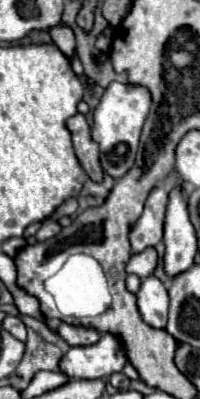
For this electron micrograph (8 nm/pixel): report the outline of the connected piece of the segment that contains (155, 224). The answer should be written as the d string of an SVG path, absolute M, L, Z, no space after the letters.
M163 184L155 186L145 202L141 218L133 224L129 232L129 242L133 254L143 252L149 246L155 246L163 238L163 220L165 220L165 208L167 208L167 188Z

